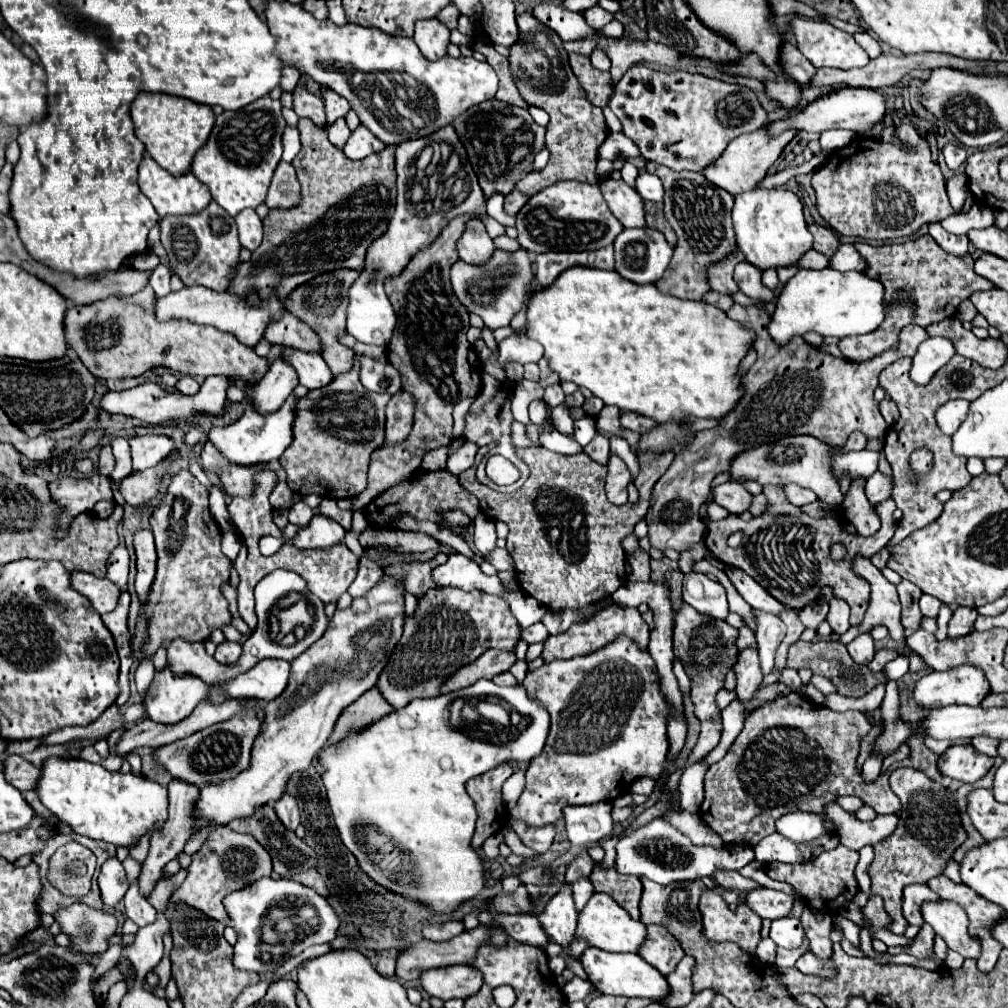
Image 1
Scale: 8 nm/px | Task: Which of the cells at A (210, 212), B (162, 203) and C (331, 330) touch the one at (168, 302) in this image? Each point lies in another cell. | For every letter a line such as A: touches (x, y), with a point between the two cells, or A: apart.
A: touches (206, 287)
B: apart
C: touches (285, 304)

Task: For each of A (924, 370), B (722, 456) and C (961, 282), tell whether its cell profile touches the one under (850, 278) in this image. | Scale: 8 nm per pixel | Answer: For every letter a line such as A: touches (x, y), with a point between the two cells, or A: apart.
A: apart
B: touches (772, 337)
C: touches (883, 306)

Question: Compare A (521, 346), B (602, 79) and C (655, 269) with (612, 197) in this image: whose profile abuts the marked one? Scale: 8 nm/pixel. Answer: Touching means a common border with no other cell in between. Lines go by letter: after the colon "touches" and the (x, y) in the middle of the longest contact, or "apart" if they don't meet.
A: apart
B: apart
C: touches (634, 227)

